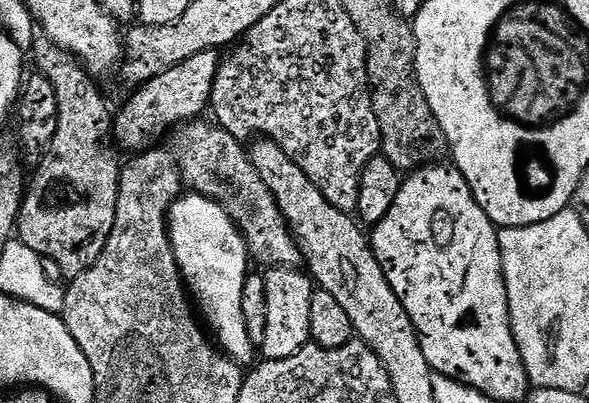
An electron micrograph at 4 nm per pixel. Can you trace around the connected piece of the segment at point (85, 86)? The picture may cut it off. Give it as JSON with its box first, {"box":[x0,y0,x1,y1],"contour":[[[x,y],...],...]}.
{"box":[16,27,123,278],"contour":[[[40,27],[34,29],[34,41],[31,42],[29,55],[34,55],[37,75],[48,78],[56,89],[56,134],[50,147],[37,161],[38,169],[32,172],[28,187],[22,198],[22,209],[16,225],[17,239],[24,242],[36,254],[51,260],[55,269],[63,272],[66,278],[84,274],[100,258],[108,238],[112,234],[112,226],[116,222],[118,195],[120,194],[120,178],[123,165],[118,164],[119,153],[105,144],[112,136],[112,111],[106,105],[102,92],[98,89],[99,81],[91,76],[85,64],[72,55],[64,46],[58,46]]]}

